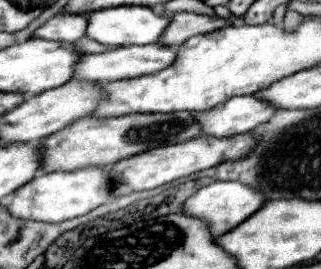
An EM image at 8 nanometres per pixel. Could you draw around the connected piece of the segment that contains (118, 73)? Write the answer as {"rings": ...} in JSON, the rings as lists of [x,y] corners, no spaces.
{"rings":[[[159,42],[147,44],[143,48],[135,46],[135,48],[117,48],[103,54],[85,54],[75,68],[75,78],[89,80],[89,82],[113,82],[113,80],[123,80],[123,78],[137,78],[145,74],[155,74],[171,66],[175,58],[177,58],[177,48],[171,48]]]}

